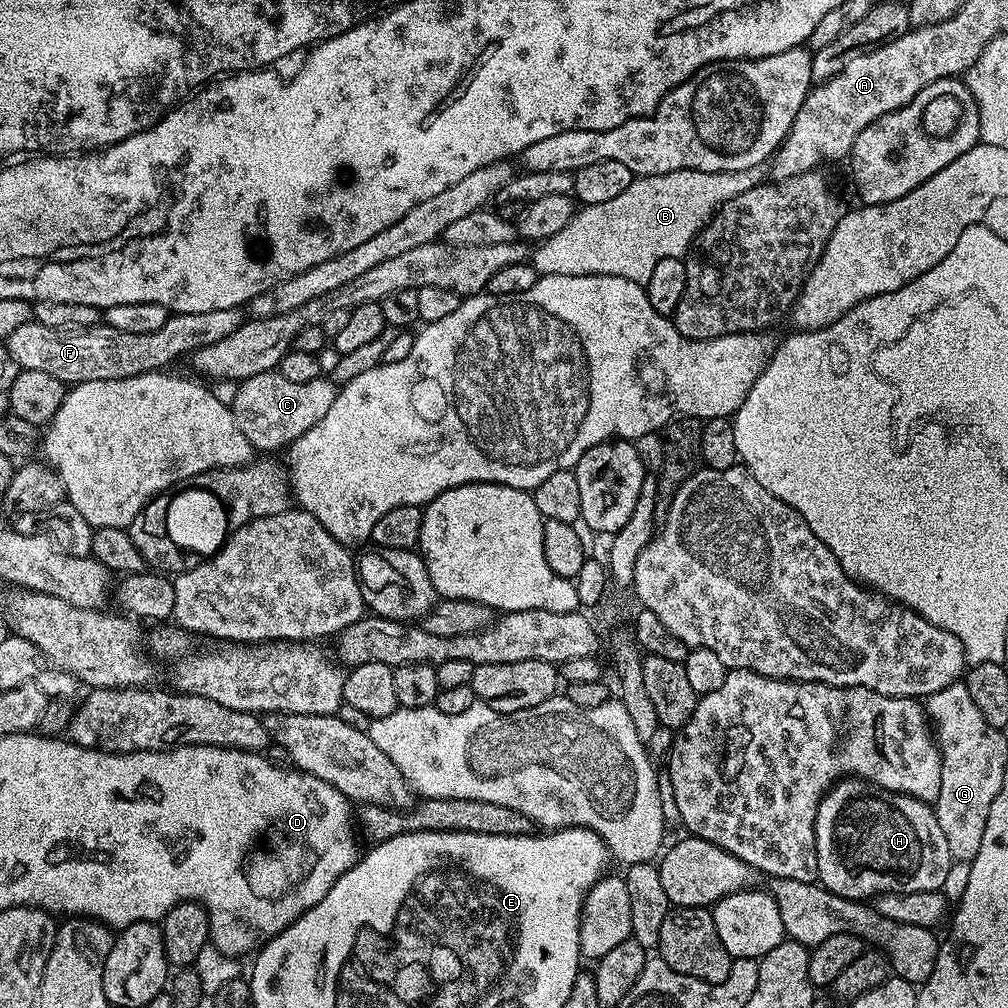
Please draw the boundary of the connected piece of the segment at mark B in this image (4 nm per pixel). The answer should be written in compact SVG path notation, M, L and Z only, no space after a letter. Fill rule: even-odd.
M761 165L737 172L699 172L683 168L670 174L637 176L616 198L581 207L573 215L572 223L535 247L530 263L540 276L617 276L635 284L647 285L650 273L654 271L654 266L658 266L658 262L662 262L662 258L687 257L692 239L716 215L719 208L730 198L756 187L765 176L765 169Z

